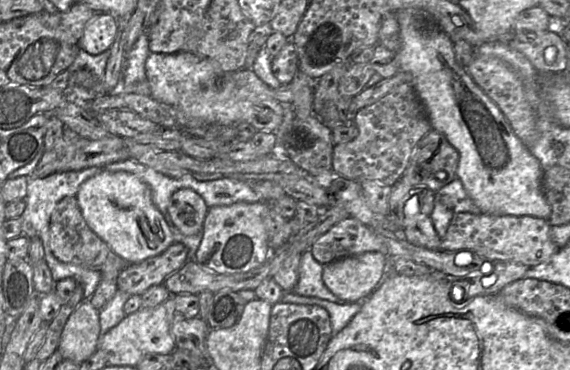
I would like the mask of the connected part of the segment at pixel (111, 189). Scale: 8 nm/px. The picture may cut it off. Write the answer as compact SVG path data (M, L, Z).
M103 171L86 180L75 197L88 226L127 264L159 255L174 242L163 214L152 201L150 188L131 173Z

